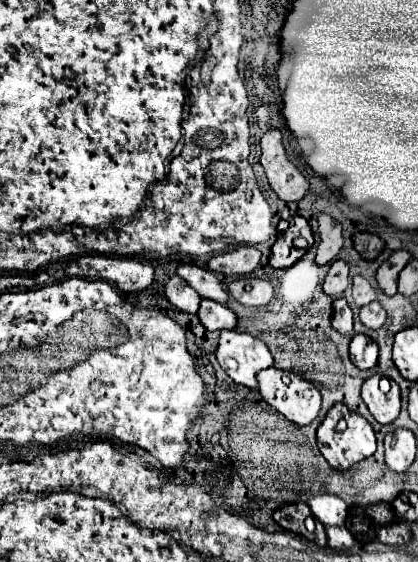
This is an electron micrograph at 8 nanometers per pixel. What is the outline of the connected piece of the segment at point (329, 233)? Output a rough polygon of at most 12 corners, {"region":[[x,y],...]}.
{"region":[[317,214],[321,242],[315,262],[335,260],[343,246],[341,224],[329,214]]}

